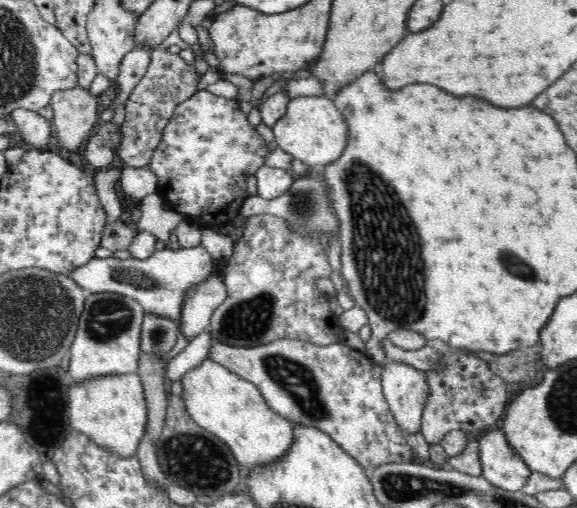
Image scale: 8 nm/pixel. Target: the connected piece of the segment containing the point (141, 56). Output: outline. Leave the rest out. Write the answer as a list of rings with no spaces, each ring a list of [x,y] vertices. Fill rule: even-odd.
[[[134,49],[132,52],[123,54],[123,60],[119,64],[119,74],[117,74],[117,92],[112,98],[112,103],[99,113],[99,120],[110,121],[117,106],[125,105],[131,90],[147,72],[151,64],[149,52],[143,49]]]

